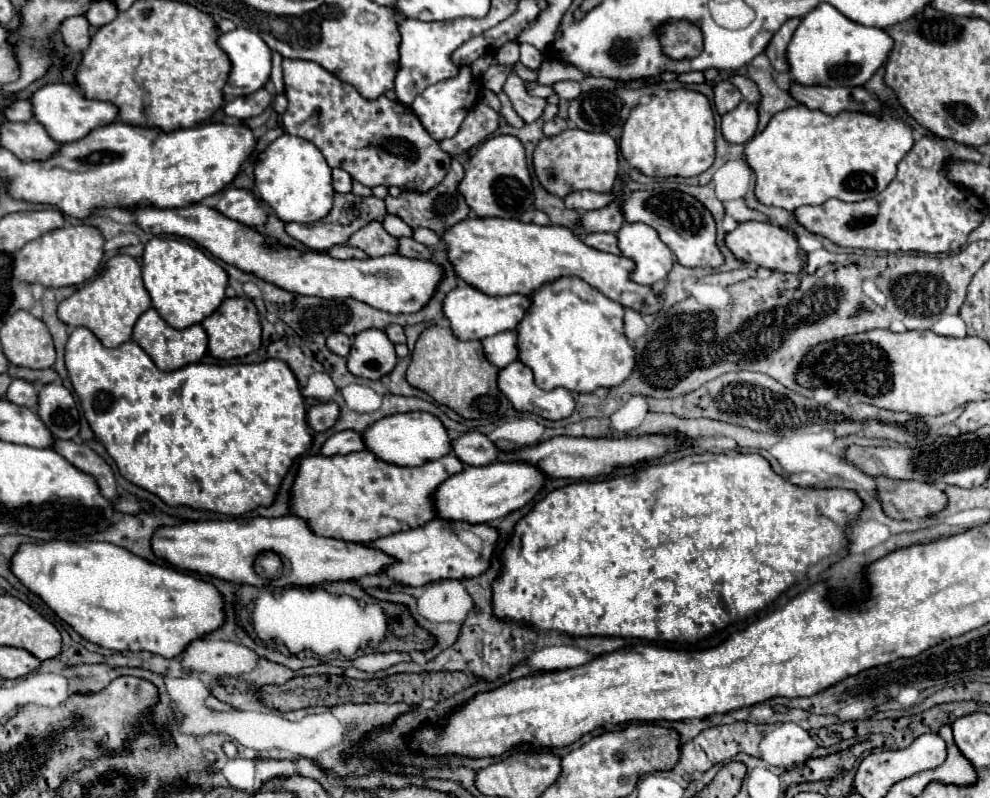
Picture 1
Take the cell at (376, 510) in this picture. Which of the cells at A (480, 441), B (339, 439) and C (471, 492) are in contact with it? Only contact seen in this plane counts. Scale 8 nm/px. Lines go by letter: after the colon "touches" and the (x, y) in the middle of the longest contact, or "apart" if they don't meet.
A: touches (458, 458)
B: touches (343, 454)
C: touches (439, 486)

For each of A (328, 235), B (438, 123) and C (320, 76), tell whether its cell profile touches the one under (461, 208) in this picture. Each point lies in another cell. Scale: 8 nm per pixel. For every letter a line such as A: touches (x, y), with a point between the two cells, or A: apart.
A: touches (385, 206)
B: apart
C: touches (434, 186)

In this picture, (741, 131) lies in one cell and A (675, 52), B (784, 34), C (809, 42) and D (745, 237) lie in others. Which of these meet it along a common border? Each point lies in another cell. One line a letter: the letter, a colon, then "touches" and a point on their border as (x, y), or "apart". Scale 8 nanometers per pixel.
A: apart
B: apart
C: apart
D: apart

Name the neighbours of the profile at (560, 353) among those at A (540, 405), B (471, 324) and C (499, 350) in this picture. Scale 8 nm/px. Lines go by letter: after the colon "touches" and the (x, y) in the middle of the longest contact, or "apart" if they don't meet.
A: touches (539, 386)
B: touches (527, 313)
C: touches (516, 344)

